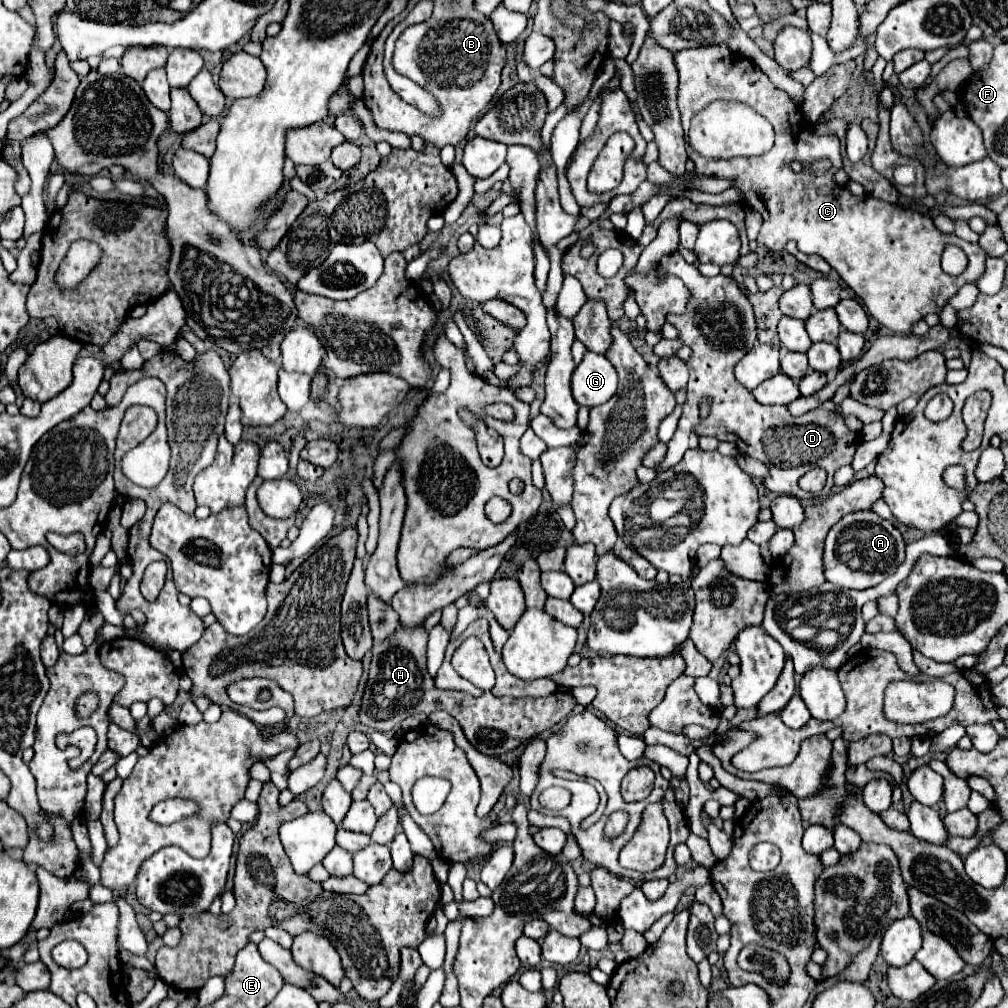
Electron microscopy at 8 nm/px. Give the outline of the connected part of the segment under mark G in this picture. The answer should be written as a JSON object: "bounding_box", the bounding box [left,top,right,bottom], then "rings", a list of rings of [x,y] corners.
{"bounding_box":[572,351,618,407],"rings":[[[588,351],[572,375],[572,395],[578,405],[596,407],[616,395],[618,377],[612,363]]]}

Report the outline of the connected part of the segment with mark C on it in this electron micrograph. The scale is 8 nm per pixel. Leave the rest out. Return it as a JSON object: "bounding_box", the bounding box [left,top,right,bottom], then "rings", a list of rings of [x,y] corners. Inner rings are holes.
{"bounding_box":[676,45,986,333],"rings":[[[710,45],[698,49],[682,49],[676,53],[680,73],[678,109],[682,113],[685,134],[694,113],[702,111],[714,99],[736,99],[764,115],[776,131],[776,143],[766,155],[736,157],[728,161],[704,159],[686,147],[688,157],[696,165],[696,173],[704,177],[732,179],[734,189],[742,191],[740,205],[762,215],[758,243],[770,251],[782,251],[794,239],[802,253],[820,255],[844,279],[844,283],[864,301],[870,315],[896,333],[912,333],[912,323],[928,313],[940,313],[948,299],[966,283],[974,283],[986,269],[986,251],[976,243],[966,243],[956,235],[942,235],[930,217],[902,209],[876,197],[854,197],[846,187],[834,181],[834,173],[842,167],[840,141],[836,135],[816,135],[814,127],[802,117],[800,107],[786,91],[772,85],[766,73],[752,61],[736,55],[728,45]],[[828,157],[832,169],[820,177],[810,173],[794,173],[788,165],[798,159],[812,163]],[[946,245],[956,245],[968,255],[968,267],[960,275],[948,275],[940,267]]]}

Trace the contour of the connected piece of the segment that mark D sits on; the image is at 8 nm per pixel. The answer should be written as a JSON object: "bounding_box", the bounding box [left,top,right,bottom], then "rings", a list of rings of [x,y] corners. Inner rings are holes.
{"bounding_box":[658,249,860,499],"rings":[[[678,249],[670,255],[664,255],[658,265],[658,277],[676,275],[684,281],[690,291],[690,299],[686,303],[686,313],[682,315],[666,315],[666,321],[672,323],[680,331],[680,339],[692,349],[692,355],[686,359],[690,381],[686,387],[686,403],[682,407],[682,417],[678,423],[678,431],[668,443],[668,455],[662,461],[660,469],[674,467],[682,455],[688,451],[688,435],[710,435],[720,441],[742,441],[738,447],[748,453],[752,459],[758,459],[768,467],[768,477],[764,477],[766,489],[778,495],[794,495],[798,499],[806,499],[806,493],[798,487],[798,479],[810,469],[822,467],[828,473],[826,489],[820,497],[828,495],[832,489],[832,475],[842,465],[850,465],[854,453],[860,445],[860,435],[846,427],[844,417],[838,413],[828,413],[822,407],[794,417],[782,405],[760,405],[754,401],[754,395],[742,385],[738,385],[734,377],[734,365],[754,347],[756,343],[756,323],[748,297],[740,291],[734,277],[716,275],[704,277],[694,265],[688,265]],[[702,397],[712,397],[710,415],[706,419],[700,417],[698,405]]]}

